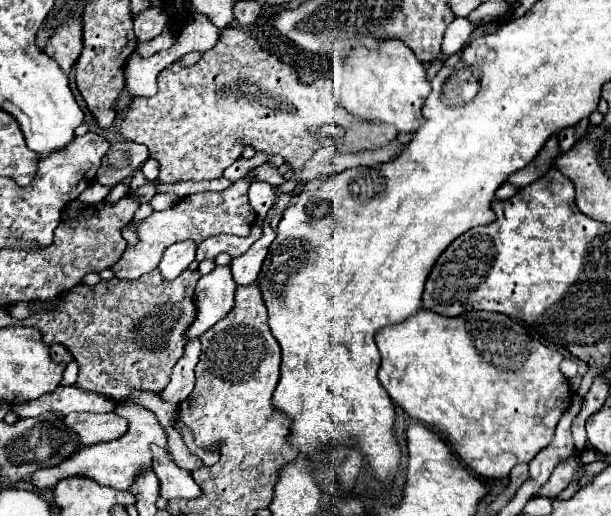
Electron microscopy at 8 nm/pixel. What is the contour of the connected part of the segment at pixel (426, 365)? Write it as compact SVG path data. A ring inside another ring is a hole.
M420 310L402 324L382 328L376 334L376 344L382 354L378 380L394 404L422 424L434 424L462 462L482 478L506 480L516 464L530 462L552 442L554 428L572 402L572 388L560 372L564 356L534 340L520 322L498 312L446 318Z

